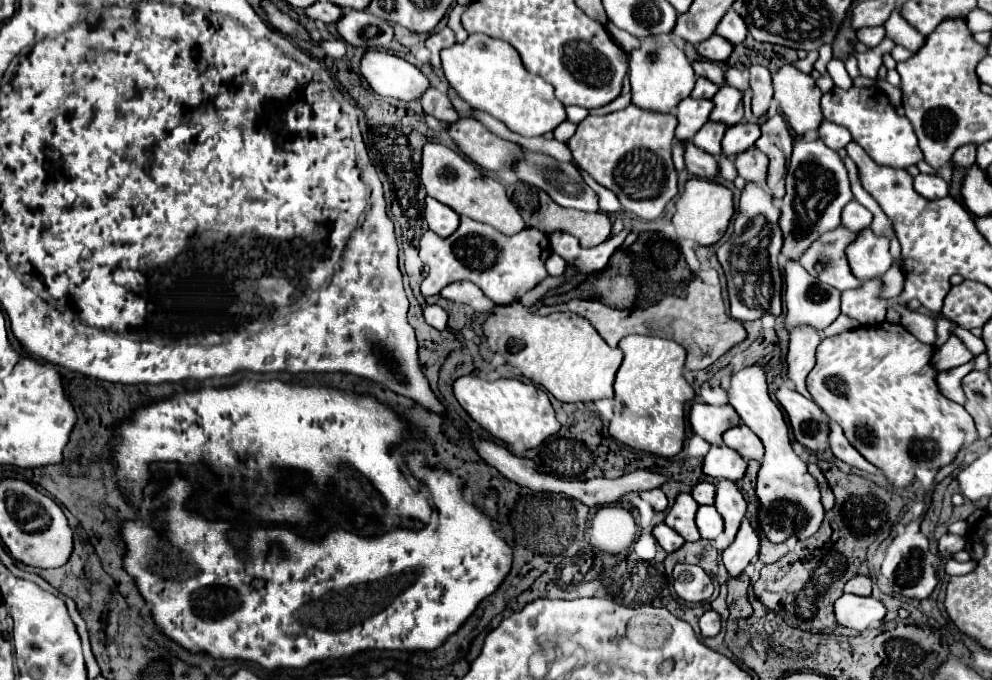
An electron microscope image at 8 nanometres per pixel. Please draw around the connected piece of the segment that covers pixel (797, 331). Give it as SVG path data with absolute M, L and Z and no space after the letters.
M794 327L790 331L790 351L788 351L788 377L796 383L796 389L810 397L806 391L806 377L816 363L816 347L820 345L822 337L812 327Z

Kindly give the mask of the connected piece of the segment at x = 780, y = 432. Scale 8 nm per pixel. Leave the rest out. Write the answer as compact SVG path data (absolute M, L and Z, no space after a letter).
M754 363L734 373L730 377L730 385L726 393L728 393L728 403L736 409L742 423L746 423L760 437L766 449L756 481L756 495L762 505L758 519L764 535L772 543L782 543L794 533L800 539L808 539L818 531L824 517L824 507L820 503L818 483L806 471L806 463L794 453L788 439L788 425L784 421L784 415L780 407L770 399L764 363Z

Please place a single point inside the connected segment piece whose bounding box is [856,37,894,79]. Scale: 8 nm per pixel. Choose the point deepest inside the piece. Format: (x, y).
(868, 63)

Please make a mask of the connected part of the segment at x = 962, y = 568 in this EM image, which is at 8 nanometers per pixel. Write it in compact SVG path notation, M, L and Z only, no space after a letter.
M948 561L948 563L946 563L946 573L948 573L948 575L964 575L964 573L970 573L972 569L974 569L974 561L968 561L968 563Z

